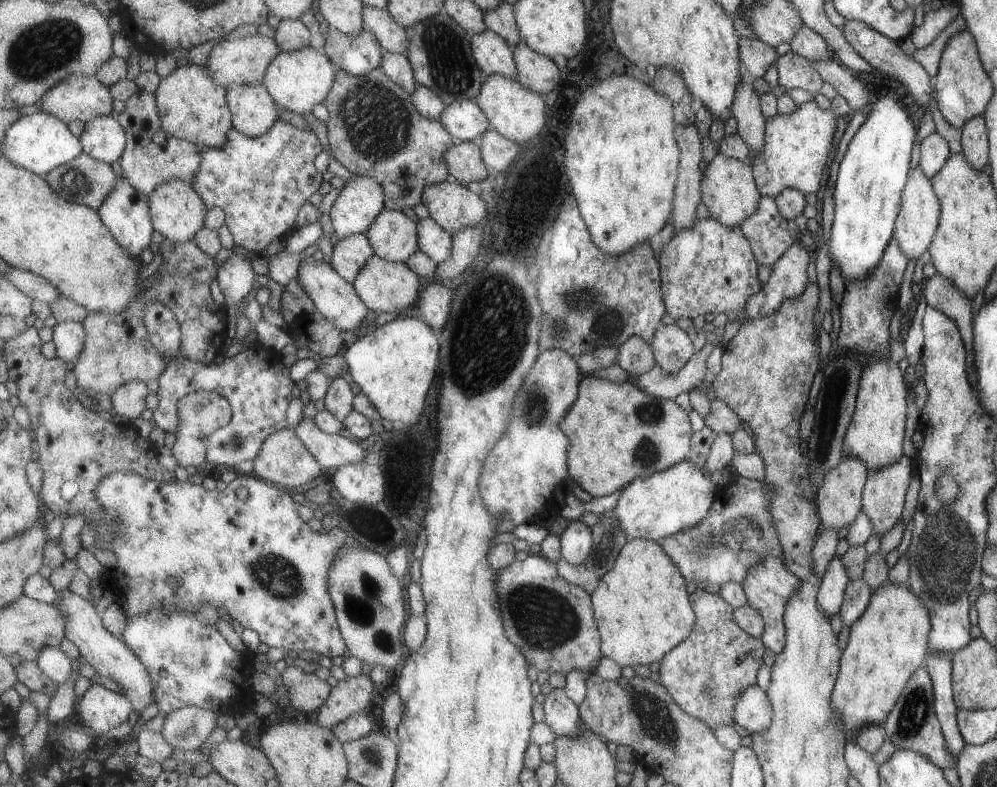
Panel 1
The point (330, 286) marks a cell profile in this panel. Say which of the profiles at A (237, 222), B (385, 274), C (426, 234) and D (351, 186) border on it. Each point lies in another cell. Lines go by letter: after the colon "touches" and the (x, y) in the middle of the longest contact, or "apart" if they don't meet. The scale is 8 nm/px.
A: apart
B: touches (361, 297)
C: apart
D: apart

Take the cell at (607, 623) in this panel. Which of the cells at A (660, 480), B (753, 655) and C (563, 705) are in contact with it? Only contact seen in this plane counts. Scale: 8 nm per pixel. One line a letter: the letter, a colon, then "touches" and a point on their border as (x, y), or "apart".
A: touches (642, 538)
B: touches (686, 635)
C: apart

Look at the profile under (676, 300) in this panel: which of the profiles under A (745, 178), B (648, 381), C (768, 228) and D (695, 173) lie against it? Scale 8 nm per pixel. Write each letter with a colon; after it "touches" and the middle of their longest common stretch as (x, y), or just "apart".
A: touches (721, 223)
B: apart
C: touches (745, 237)
D: touches (685, 227)

